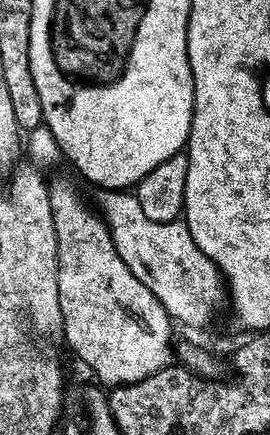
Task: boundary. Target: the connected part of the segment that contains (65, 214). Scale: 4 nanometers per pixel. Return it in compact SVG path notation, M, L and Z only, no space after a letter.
M53 186L50 191L52 197L52 216L54 217L54 229L58 233L58 287L60 289L60 308L64 314L64 330L63 336L67 339L72 351L78 358L84 359L84 363L107 385L123 385L126 383L137 383L146 377L150 377L154 373L158 373L163 367L169 366L174 359L174 347L172 351L172 327L174 328L174 320L168 314L168 310L164 307L162 301L158 301L158 297L154 293L150 293L150 289L146 289L146 285L142 285L142 281L138 281L138 277L134 277L134 273L130 273L130 269L126 265L126 261L122 261L122 257L118 257L116 246L112 240L112 235L108 231L108 226L104 223L103 218L95 210L87 211L78 200L72 199L72 191L68 187Z

